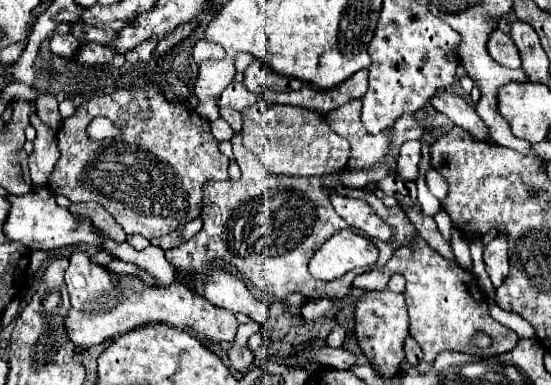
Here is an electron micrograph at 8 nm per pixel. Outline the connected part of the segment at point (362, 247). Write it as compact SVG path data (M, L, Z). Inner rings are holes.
M347 228L329 238L311 258L309 274L319 280L341 278L353 268L368 268L377 262L377 248L365 236Z

